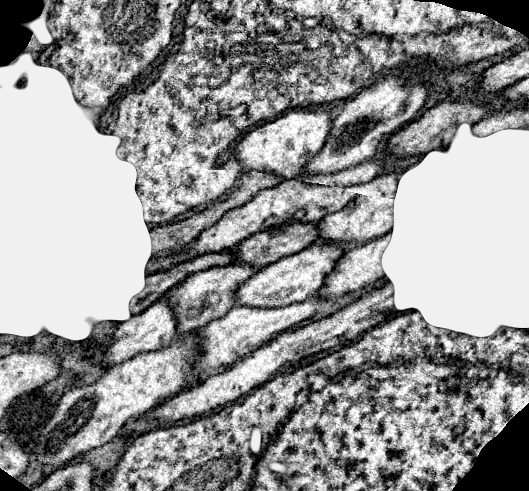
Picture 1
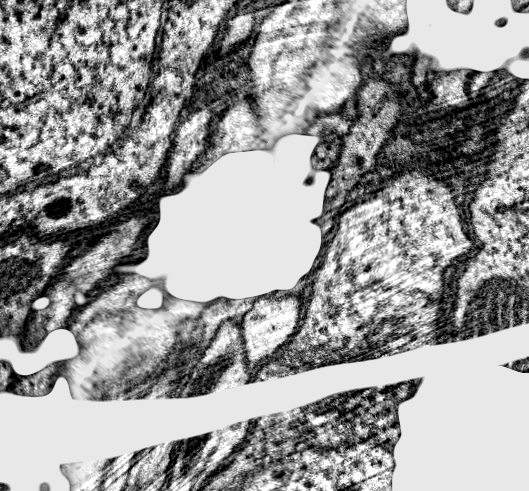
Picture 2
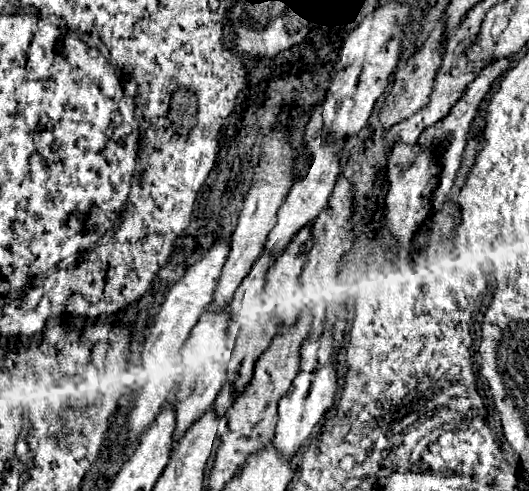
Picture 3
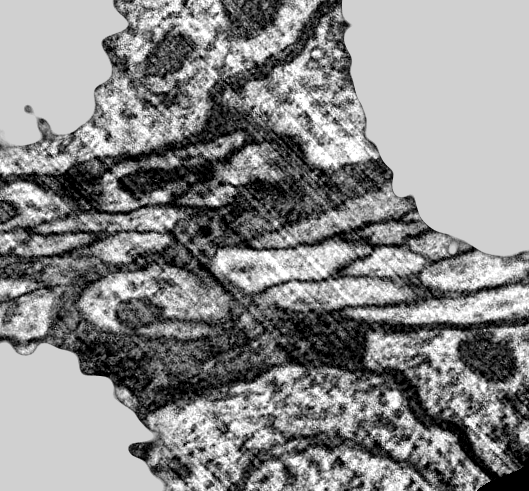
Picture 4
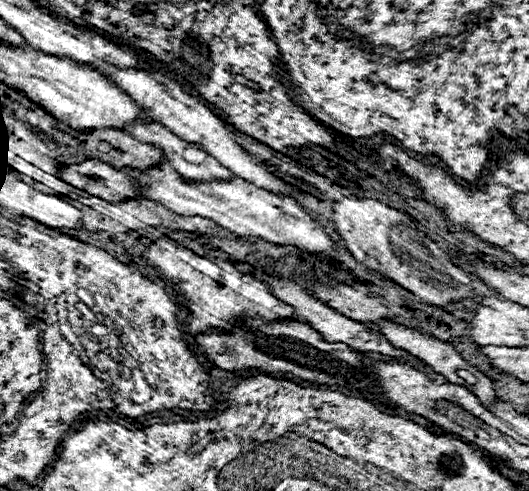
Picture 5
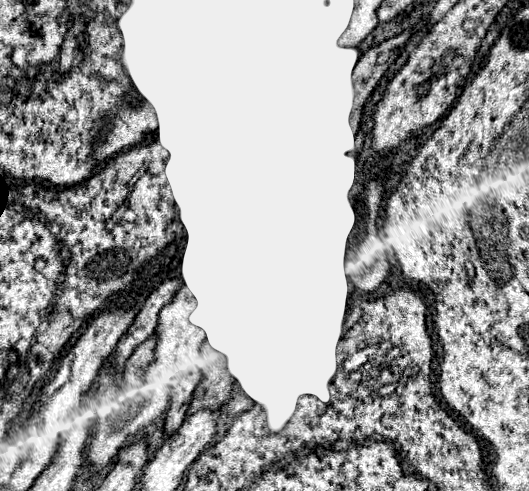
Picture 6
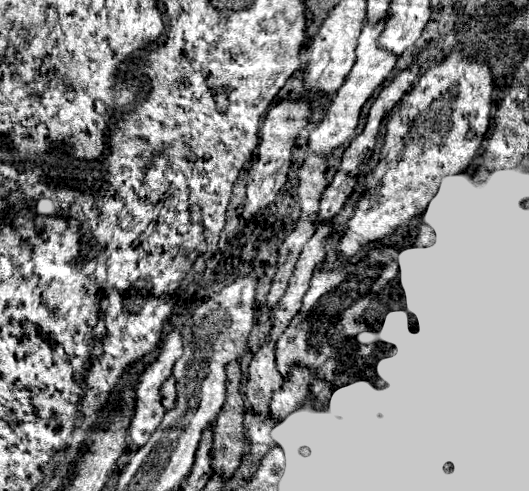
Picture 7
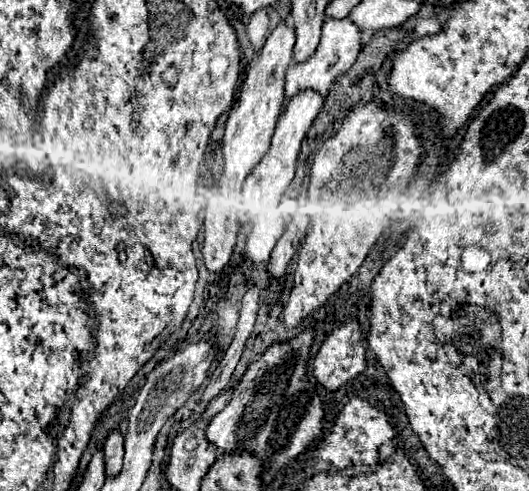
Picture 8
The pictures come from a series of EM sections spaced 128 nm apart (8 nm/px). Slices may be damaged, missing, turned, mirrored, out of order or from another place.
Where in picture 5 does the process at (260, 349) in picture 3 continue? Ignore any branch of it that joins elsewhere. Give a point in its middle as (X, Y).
(111, 145)

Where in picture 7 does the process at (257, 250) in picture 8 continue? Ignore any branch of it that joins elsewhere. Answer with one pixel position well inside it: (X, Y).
(372, 65)

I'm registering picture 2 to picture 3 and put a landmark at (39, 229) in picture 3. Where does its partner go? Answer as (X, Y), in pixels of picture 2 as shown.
(47, 115)

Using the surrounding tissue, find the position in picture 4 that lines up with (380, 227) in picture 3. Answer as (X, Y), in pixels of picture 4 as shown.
(217, 186)

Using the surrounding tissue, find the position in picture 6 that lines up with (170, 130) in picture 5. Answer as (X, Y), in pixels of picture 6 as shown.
(151, 306)

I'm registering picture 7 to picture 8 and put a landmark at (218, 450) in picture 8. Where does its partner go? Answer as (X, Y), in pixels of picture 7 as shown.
(282, 403)

